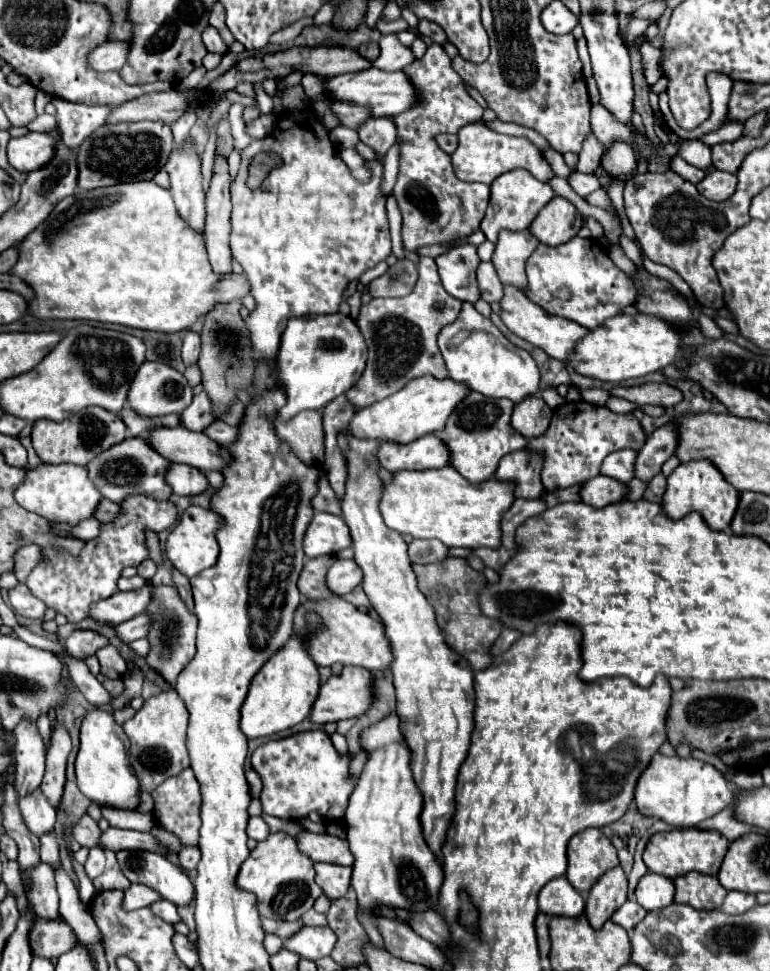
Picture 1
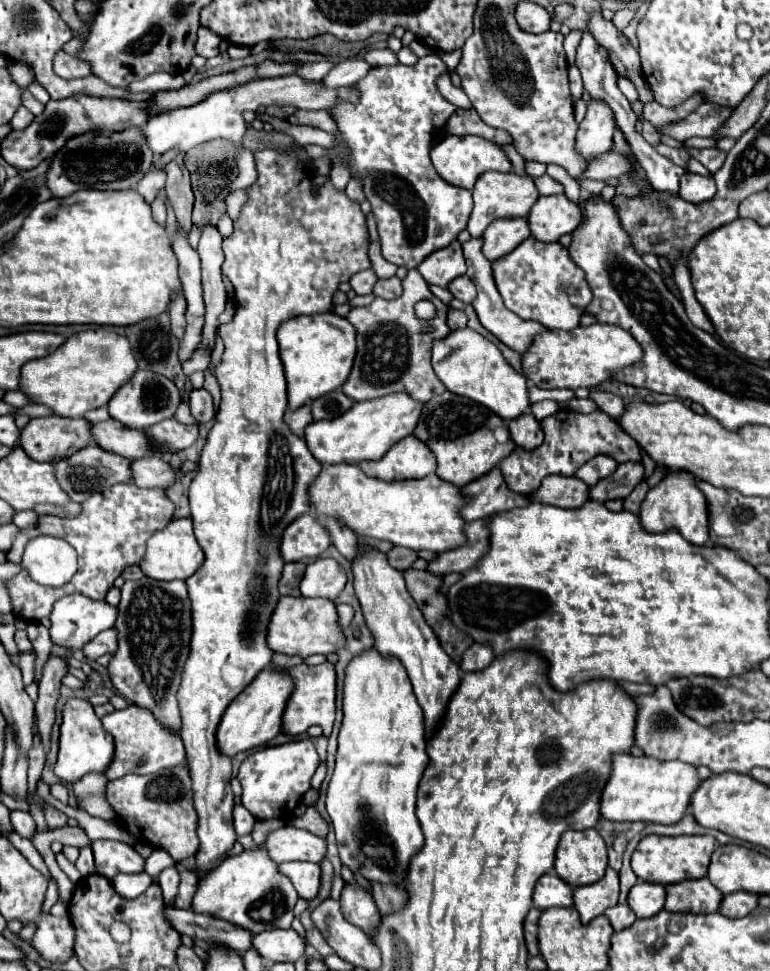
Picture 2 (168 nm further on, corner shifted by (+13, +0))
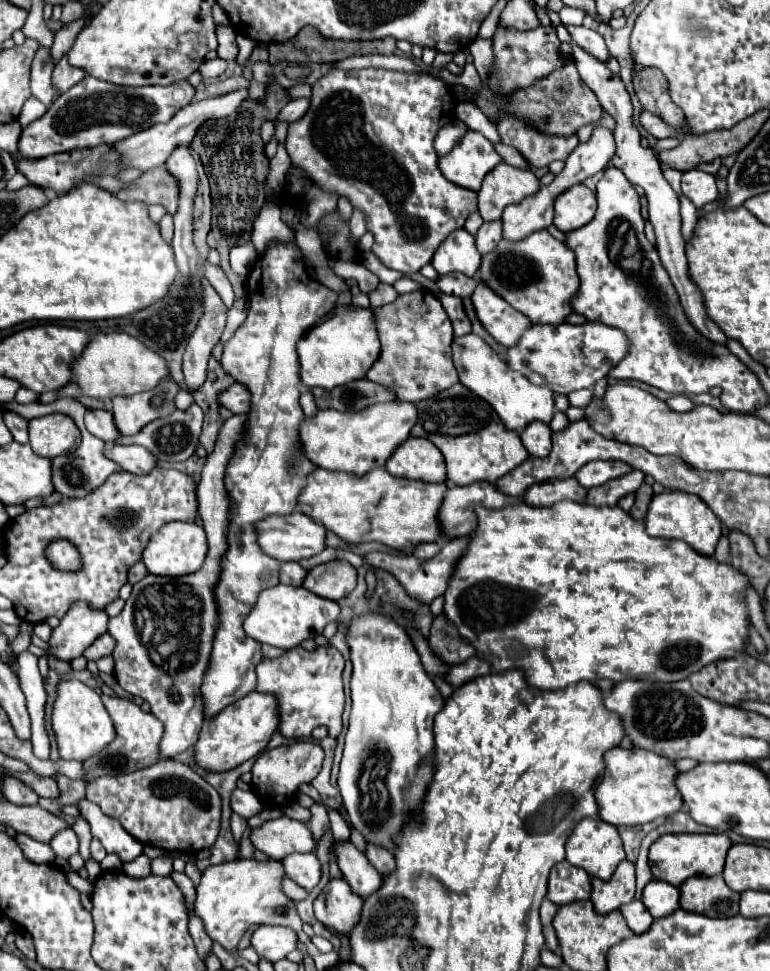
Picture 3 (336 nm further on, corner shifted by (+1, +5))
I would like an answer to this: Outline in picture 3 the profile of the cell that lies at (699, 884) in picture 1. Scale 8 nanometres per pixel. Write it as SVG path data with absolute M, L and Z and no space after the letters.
M693 876L681 884L681 908L709 918L739 914L739 894L725 884L723 876Z

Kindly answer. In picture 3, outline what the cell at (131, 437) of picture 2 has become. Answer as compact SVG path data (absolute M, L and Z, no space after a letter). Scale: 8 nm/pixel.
M87 410L85 422L87 430L107 444L117 444L117 440L121 438L121 432L117 430L113 414L109 410Z

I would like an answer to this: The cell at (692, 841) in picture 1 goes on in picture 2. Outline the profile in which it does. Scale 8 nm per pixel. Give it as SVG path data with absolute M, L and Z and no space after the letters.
M647 835L639 841L631 865L637 877L649 883L669 885L681 883L685 879L701 879L707 875L711 853L715 851L715 837L711 835L681 835L681 837L661 837L661 835Z

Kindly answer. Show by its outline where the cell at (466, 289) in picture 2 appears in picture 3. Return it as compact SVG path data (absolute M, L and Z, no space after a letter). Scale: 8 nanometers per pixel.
M449 274L449 276L441 276L437 286L445 294L455 294L459 298L469 298L473 294L473 290L477 288L477 280L469 278L465 274Z

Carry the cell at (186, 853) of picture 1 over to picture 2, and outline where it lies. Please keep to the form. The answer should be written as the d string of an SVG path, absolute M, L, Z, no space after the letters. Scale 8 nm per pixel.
M169 867L169 869L161 871L161 875L157 877L157 883L163 889L165 907L173 907L175 905L175 897L177 897L177 887L179 887L179 873L177 873L177 869Z

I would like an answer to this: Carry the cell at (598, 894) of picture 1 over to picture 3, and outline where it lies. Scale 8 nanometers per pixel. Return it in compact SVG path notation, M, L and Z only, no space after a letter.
M623 860L611 880L591 880L593 892L591 902L595 906L597 914L609 914L617 910L619 906L627 904L635 896L635 866L627 860Z

